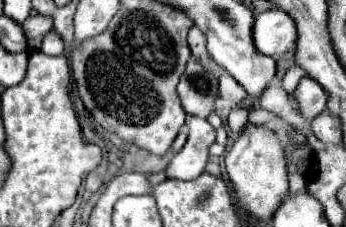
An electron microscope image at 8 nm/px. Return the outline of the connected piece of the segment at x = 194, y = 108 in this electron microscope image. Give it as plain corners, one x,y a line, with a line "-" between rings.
191,58
177,92
187,114
207,118
213,112
213,102
217,98
217,78
211,72
205,72
201,64

